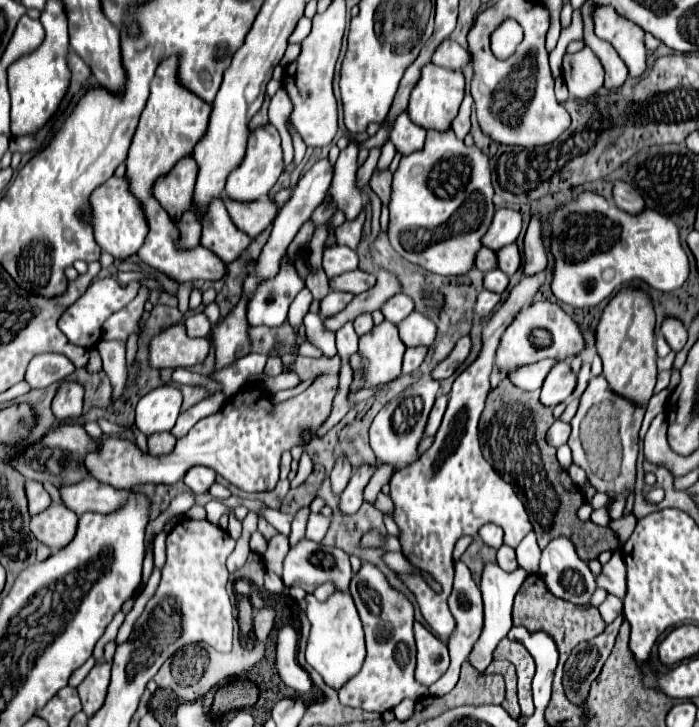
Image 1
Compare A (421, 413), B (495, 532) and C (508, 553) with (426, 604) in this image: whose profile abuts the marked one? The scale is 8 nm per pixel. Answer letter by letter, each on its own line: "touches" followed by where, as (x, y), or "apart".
A: touches (409, 466)
B: touches (495, 524)
C: touches (508, 545)

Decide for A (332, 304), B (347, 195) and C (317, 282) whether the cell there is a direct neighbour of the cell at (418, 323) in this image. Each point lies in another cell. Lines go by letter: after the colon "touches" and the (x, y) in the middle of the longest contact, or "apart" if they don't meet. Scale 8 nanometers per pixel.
A: apart
B: apart
C: apart

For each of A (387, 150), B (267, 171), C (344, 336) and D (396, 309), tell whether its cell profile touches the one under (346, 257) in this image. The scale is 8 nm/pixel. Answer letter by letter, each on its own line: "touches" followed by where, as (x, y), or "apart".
A: apart
B: apart
C: apart
D: apart

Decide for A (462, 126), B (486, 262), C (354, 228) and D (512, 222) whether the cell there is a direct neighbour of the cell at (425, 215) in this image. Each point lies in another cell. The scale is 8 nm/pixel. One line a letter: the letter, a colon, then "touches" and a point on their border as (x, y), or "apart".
A: touches (456, 136)
B: touches (475, 256)
C: apart
D: touches (489, 225)

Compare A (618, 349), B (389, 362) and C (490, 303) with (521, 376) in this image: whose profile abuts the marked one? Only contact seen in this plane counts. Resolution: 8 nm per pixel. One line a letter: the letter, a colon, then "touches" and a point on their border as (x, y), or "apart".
A: apart
B: apart
C: apart

